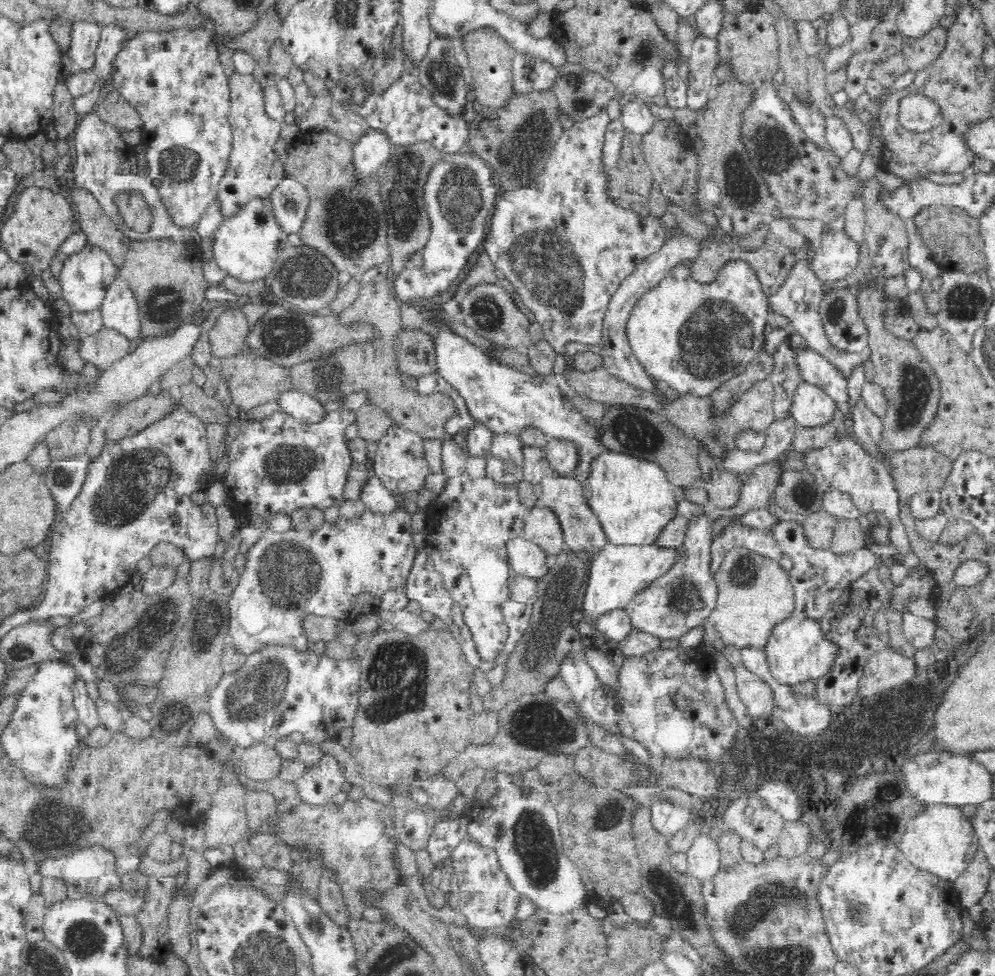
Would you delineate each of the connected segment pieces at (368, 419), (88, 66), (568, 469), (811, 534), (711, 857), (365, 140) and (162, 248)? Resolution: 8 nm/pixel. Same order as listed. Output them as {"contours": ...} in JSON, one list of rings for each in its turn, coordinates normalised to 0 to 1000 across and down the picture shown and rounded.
{"contours":[[[[365,415],[355,421],[355,434],[364,451],[379,452],[394,434],[393,427],[383,418],[376,415]]],[[[74,22],[72,28],[72,36],[70,41],[70,48],[65,53],[68,58],[73,61],[73,66],[76,71],[81,73],[94,74],[96,63],[96,50],[102,39],[102,27],[98,25],[92,25],[88,22]]],[[[552,449],[549,467],[557,483],[565,488],[578,489],[583,475],[583,456],[575,450]]],[[[827,522],[811,529],[806,540],[814,561],[826,565],[833,564],[837,542],[841,534],[839,529],[832,527]]],[[[702,856],[690,874],[690,893],[702,902],[715,901],[723,890],[723,869],[716,858]]],[[[372,131],[356,152],[356,169],[360,181],[370,182],[382,170],[390,168],[394,158],[394,145],[388,133]]],[[[131,246],[116,286],[130,290],[131,297],[139,307],[143,324],[142,346],[164,344],[181,331],[192,331],[193,325],[206,311],[205,301],[210,293],[204,282],[205,269],[199,248],[182,250],[175,246]]]]}

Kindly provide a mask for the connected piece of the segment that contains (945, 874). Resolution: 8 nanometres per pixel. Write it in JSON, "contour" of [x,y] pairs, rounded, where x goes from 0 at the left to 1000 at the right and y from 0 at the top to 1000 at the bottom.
{"contour":[[[934,825],[931,830],[918,836],[911,847],[903,863],[910,879],[926,892],[940,895],[953,905],[958,905],[974,889],[984,870],[979,848],[965,827]]]}

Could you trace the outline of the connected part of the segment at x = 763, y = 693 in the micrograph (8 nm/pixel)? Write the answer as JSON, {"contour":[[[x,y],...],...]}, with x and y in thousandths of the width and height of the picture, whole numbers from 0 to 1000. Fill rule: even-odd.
{"contour":[[[745,679],[738,684],[742,714],[746,717],[750,732],[756,736],[768,736],[777,728],[778,716],[774,704],[762,696]]]}

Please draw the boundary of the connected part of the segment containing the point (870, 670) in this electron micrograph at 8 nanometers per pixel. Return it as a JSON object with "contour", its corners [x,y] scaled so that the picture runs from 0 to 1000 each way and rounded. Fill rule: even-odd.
{"contour":[[[886,662],[868,681],[861,711],[874,715],[876,711],[917,697],[920,688],[918,674],[907,672],[903,665]]]}

